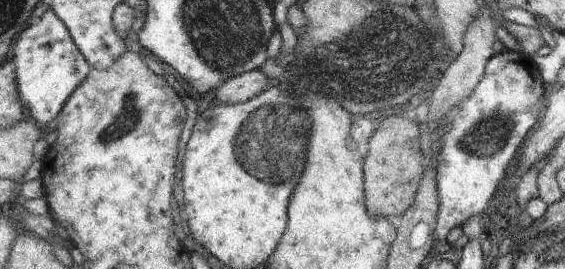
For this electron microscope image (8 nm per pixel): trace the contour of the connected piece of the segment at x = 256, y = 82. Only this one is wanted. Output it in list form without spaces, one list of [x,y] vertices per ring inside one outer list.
[[[263,71],[247,72],[239,77],[223,81],[217,88],[217,103],[237,104],[251,101],[267,90],[270,78]]]

